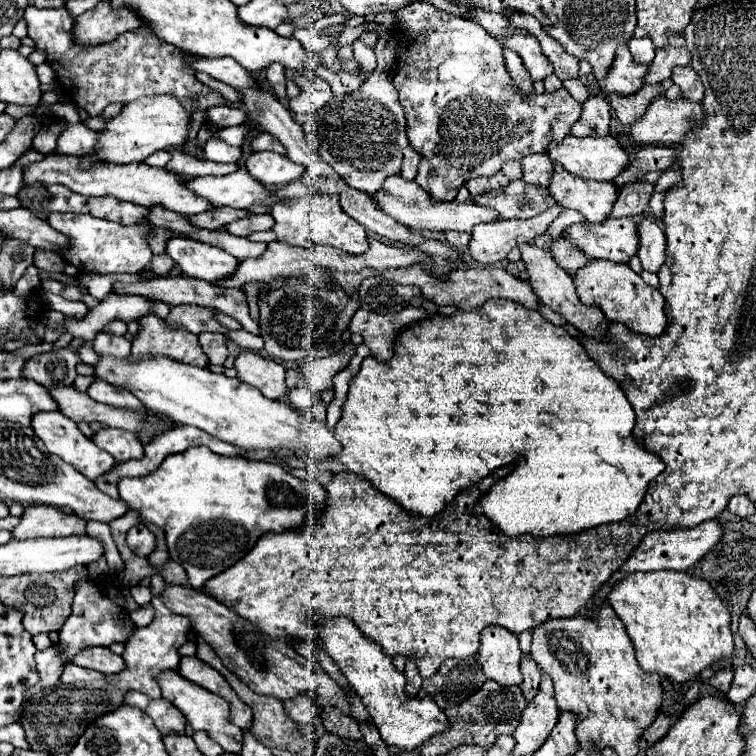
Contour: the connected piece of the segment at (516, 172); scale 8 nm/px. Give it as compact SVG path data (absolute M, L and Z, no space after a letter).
M514 160L507 162L502 167L502 170L500 170L498 174L496 174L496 176L498 176L498 180L502 178L504 182L506 182L506 178L508 178L508 182L512 182L512 180L521 179L523 173L522 173L520 161Z

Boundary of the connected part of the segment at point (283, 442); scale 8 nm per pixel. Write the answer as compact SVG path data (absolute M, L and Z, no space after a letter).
M100 356L100 364L94 366L94 370L96 370L94 376L104 378L114 386L126 388L146 408L170 416L176 424L196 426L196 428L216 436L218 440L234 444L238 448L244 448L244 450L280 450L280 448L284 448L284 450L290 450L292 454L298 454L302 450L306 454L306 460L312 462L312 464L332 460L336 454L340 454L340 444L334 438L334 432L326 424L322 424L314 418L302 416L300 410L292 408L286 402L266 398L258 388L252 388L250 384L244 384L238 378L228 378L224 374L214 374L206 368L188 366L188 364L170 360L166 356L156 356L152 360L138 360L138 362L130 362L130 358L116 360L114 356Z

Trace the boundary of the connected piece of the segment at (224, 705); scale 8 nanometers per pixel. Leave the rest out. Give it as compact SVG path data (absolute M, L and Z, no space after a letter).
M172 670L172 672L164 672L160 674L160 690L162 690L162 696L172 702L184 716L186 720L190 722L192 730L198 732L198 730L204 730L214 742L218 742L226 752L240 752L240 744L244 742L244 732L240 728L236 728L228 718L230 718L230 708L228 708L228 702L222 700L220 696L192 684L190 680L184 680L180 676L178 670Z

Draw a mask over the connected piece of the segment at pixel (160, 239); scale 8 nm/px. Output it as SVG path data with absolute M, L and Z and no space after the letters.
M152 228L152 236L148 238L148 244L152 244L154 254L164 254L166 250L166 240L180 236L176 232L168 232L168 228Z

